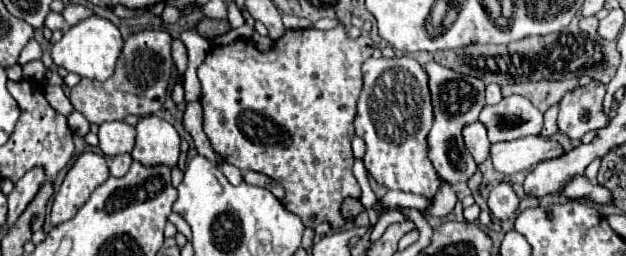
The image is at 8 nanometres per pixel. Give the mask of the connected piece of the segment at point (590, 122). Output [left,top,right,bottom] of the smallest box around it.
[558,82,608,140]

